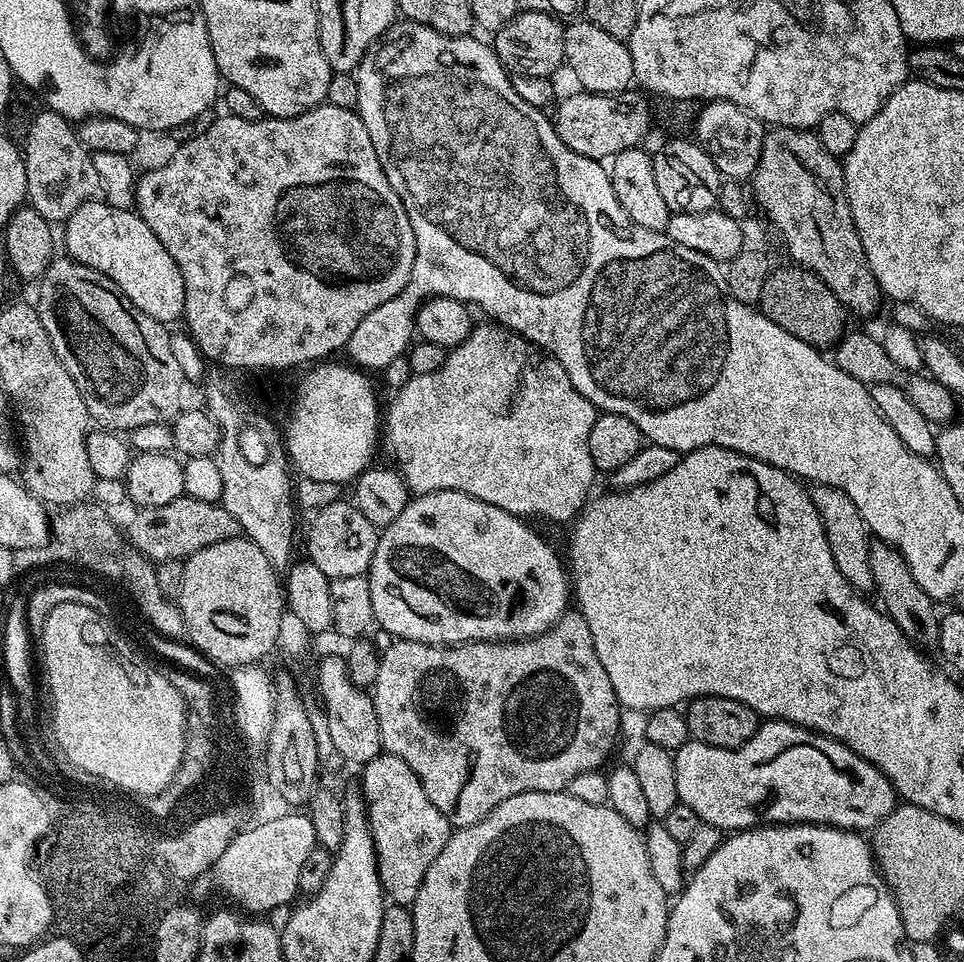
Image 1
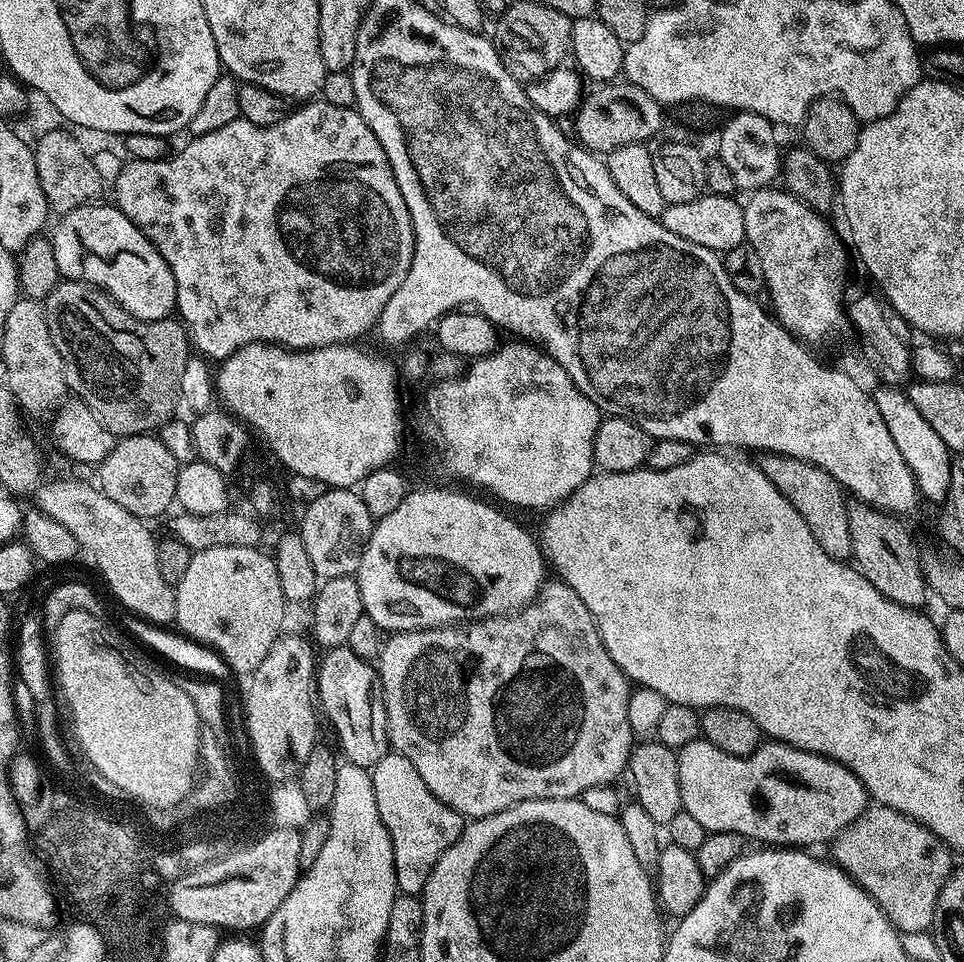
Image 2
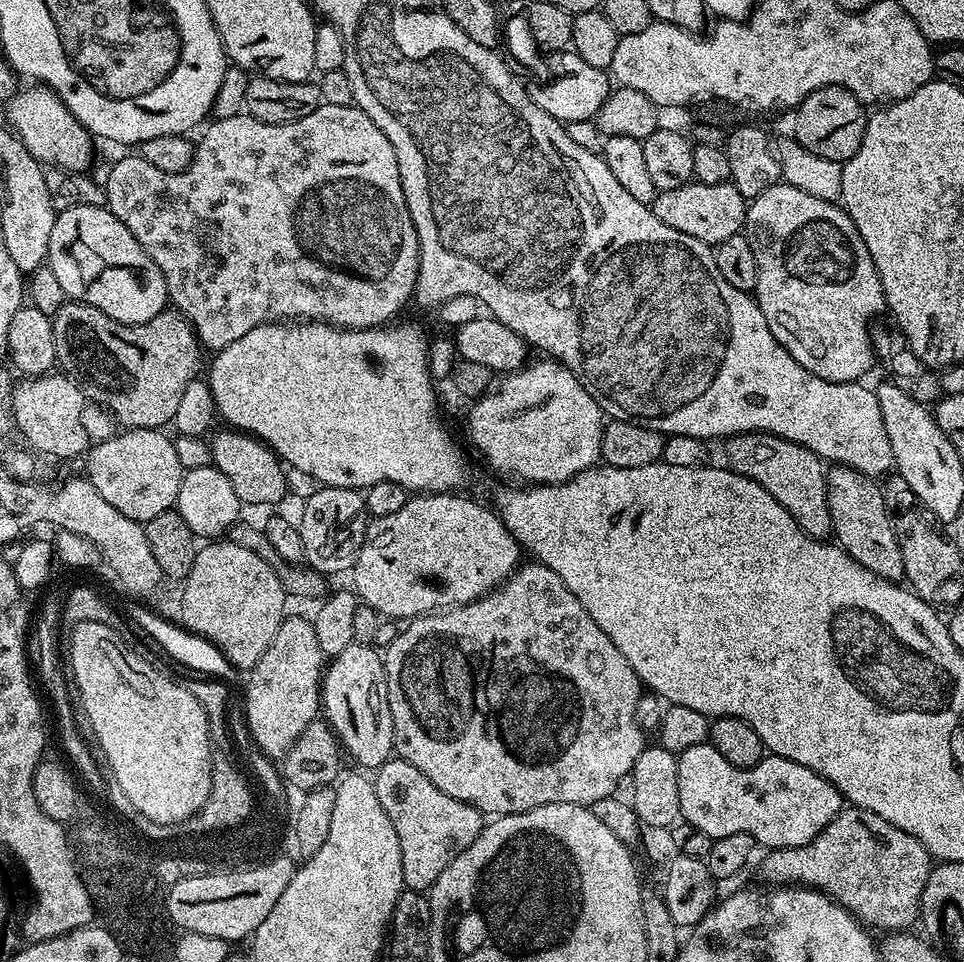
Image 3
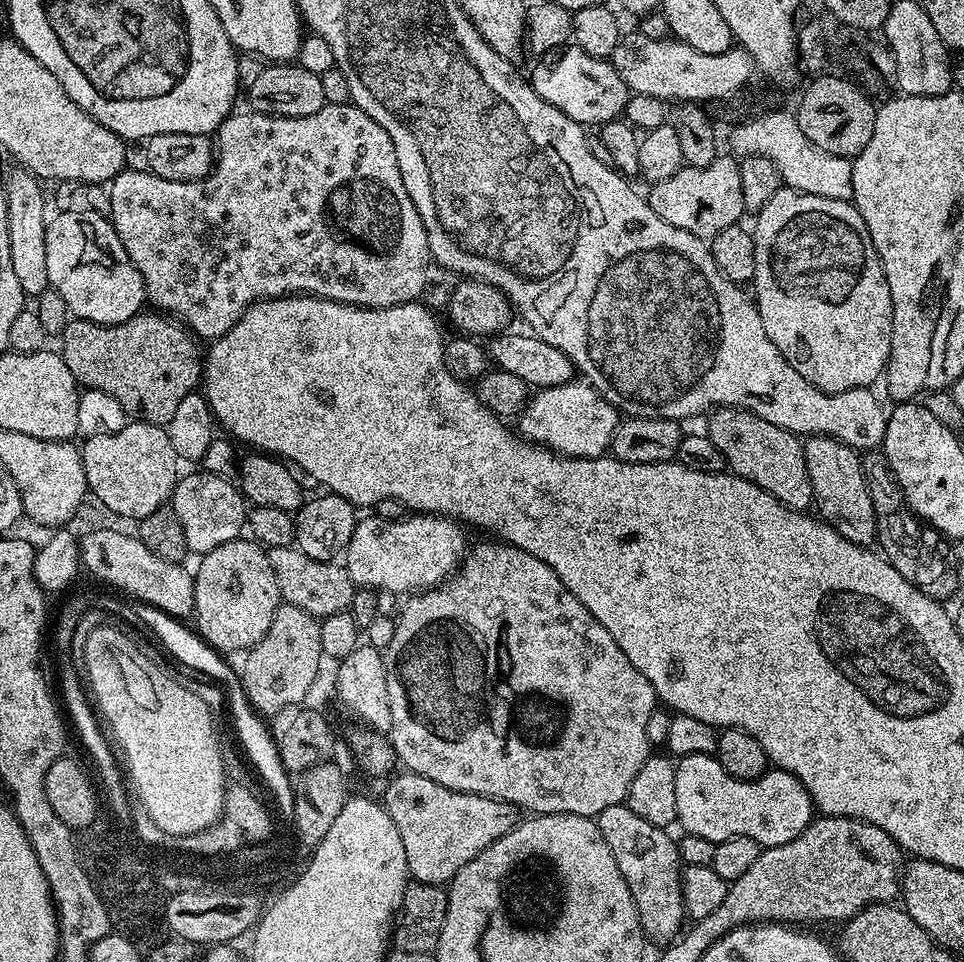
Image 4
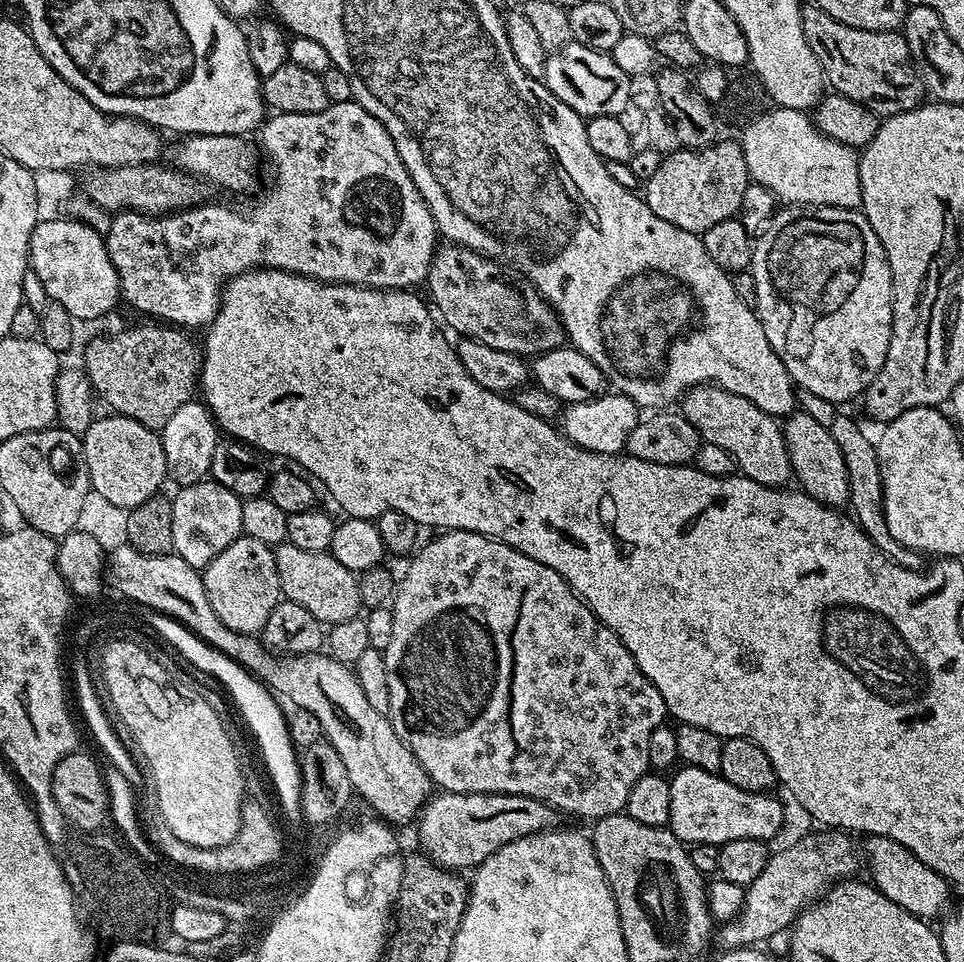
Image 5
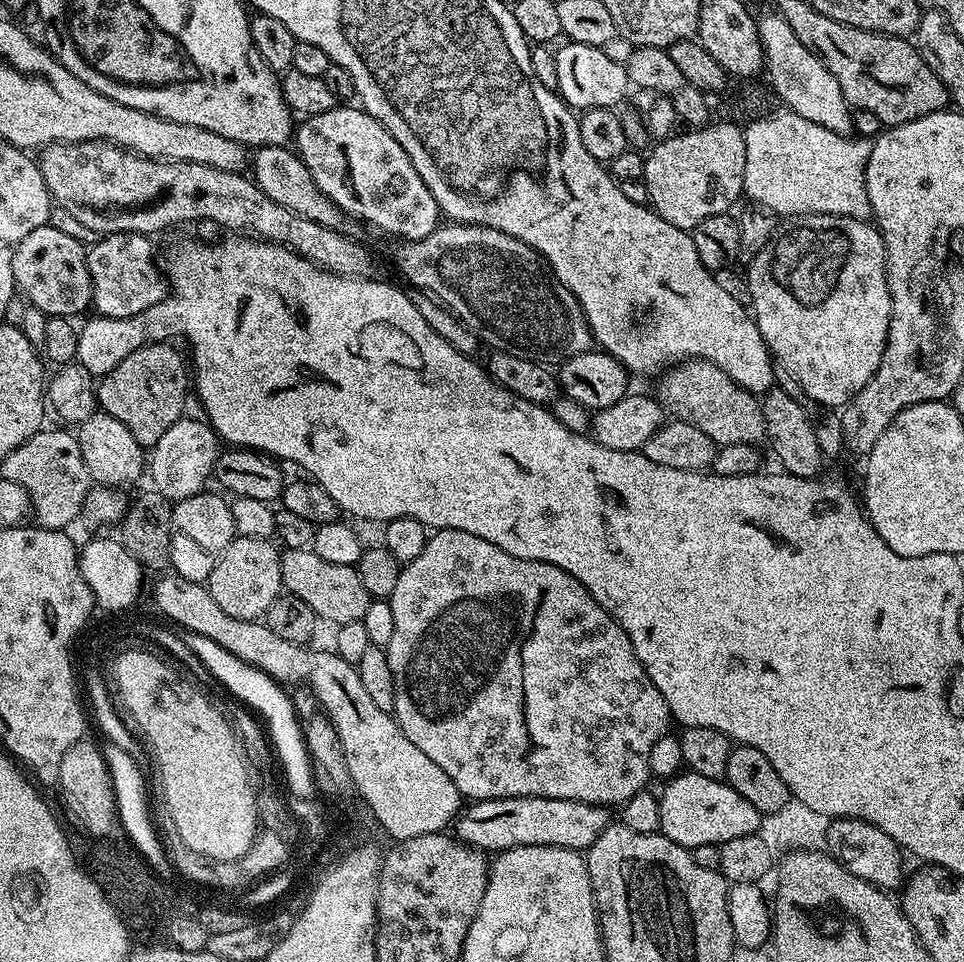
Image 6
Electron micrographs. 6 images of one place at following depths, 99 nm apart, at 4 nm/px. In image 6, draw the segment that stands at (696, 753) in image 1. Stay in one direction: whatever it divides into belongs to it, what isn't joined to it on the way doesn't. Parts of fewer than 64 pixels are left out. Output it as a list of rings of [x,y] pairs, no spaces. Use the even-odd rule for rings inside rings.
[[[685,771],[669,779],[659,793],[662,810],[660,832],[686,849],[707,844],[725,844],[730,838],[754,836],[760,829],[762,813],[754,810],[742,794],[735,792],[724,780],[711,780],[696,772]]]

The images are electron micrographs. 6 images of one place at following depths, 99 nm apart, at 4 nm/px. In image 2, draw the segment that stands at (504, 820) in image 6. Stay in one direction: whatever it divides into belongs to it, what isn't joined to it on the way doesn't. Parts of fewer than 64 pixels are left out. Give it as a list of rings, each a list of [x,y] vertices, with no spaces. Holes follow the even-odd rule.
[[[388,751],[370,771],[374,802],[378,802],[378,814],[382,814],[394,850],[396,887],[403,895],[419,897],[438,858],[464,833],[465,817],[430,794],[430,786],[422,782],[418,770],[402,754]]]

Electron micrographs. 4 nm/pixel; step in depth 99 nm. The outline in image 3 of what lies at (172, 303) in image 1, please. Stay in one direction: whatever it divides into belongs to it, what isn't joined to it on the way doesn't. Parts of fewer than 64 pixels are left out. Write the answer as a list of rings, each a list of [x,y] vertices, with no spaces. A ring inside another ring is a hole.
[[[74,206],[57,211],[46,266],[54,270],[69,301],[94,306],[123,324],[150,322],[170,304],[162,270],[106,206]]]

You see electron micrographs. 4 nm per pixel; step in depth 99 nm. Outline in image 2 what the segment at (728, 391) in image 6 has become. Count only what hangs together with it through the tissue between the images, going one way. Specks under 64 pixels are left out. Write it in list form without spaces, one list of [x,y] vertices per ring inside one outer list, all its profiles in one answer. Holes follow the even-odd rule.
[[[766,452],[759,457],[758,463],[762,474],[778,486],[778,490],[802,514],[806,526],[810,526],[810,534],[814,534],[814,542],[826,550],[826,554],[835,560],[845,562],[852,560],[852,539],[850,538],[850,518],[848,517],[849,497],[846,490],[826,470],[814,466],[810,462],[802,462],[800,458],[790,458],[777,452]]]

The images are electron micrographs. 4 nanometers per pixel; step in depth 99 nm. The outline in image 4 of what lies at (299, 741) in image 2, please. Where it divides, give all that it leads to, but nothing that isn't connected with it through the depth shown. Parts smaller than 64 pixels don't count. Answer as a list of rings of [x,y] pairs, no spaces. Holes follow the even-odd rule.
[[[281,603],[274,614],[274,622],[270,622],[270,630],[266,630],[266,634],[262,634],[259,642],[243,653],[242,659],[244,669],[240,668],[238,673],[249,702],[260,716],[276,716],[279,712],[286,711],[291,704],[302,703],[320,672],[320,620],[306,614],[306,610],[298,610],[298,606]]]

